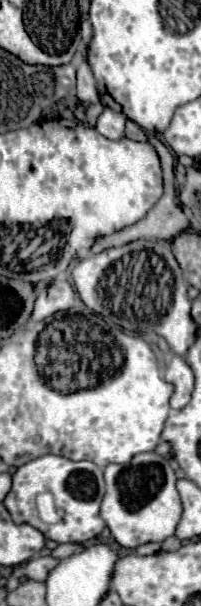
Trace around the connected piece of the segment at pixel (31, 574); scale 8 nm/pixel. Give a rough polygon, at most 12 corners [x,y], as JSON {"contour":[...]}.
{"contour":[[51,555],[21,565],[25,579],[45,581],[57,559]]}

